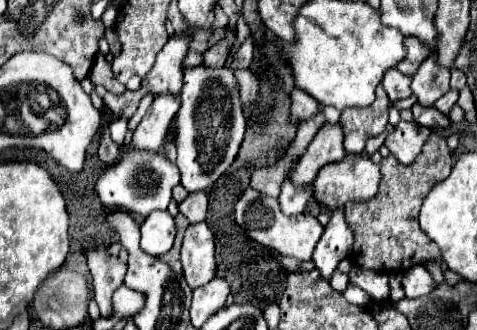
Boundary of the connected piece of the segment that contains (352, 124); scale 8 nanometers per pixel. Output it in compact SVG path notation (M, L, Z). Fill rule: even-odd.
M382 86L376 88L376 100L370 106L364 108L346 108L342 112L342 124L344 124L344 148L348 154L362 154L366 140L370 136L380 134L388 124L388 108L390 100Z

